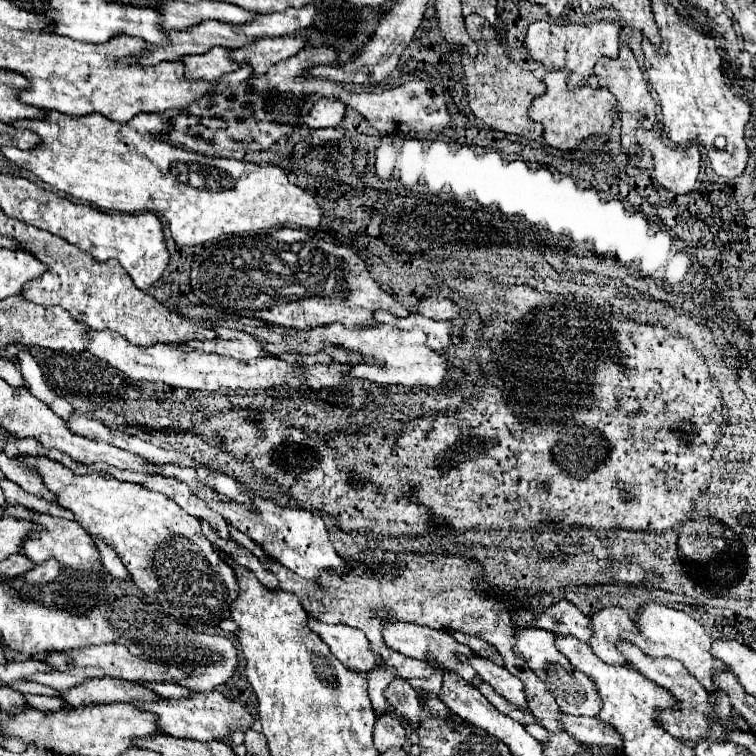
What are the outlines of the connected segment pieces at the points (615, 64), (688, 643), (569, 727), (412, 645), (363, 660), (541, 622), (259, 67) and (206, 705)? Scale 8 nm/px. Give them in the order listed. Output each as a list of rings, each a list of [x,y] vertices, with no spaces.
[[[628,47],[620,49],[616,59],[600,59],[594,67],[600,89],[608,89],[616,97],[652,97],[648,83]]]
[[[646,603],[640,607],[640,613],[636,615],[634,625],[638,629],[636,633],[630,633],[630,631],[622,633],[626,641],[638,645],[650,657],[670,657],[680,661],[708,691],[712,691],[710,675],[718,669],[726,669],[726,665],[710,655],[712,637],[696,619],[692,619],[684,611],[676,611],[658,603]]]
[[[562,713],[560,715],[560,729],[572,735],[578,743],[586,743],[592,747],[616,747],[622,749],[622,735],[610,731],[606,723],[598,723],[596,717],[572,717]]]
[[[388,617],[384,621],[384,629],[382,629],[382,637],[384,643],[388,647],[394,647],[394,651],[406,655],[406,657],[414,657],[414,659],[426,659],[426,655],[432,655],[440,665],[456,671],[460,677],[470,682],[477,673],[470,665],[464,665],[458,661],[458,655],[472,655],[472,651],[466,645],[460,645],[448,631],[436,631],[424,625],[416,625],[416,623],[406,623],[406,621],[398,621],[394,617]]]
[[[308,615],[308,623],[310,623],[310,629],[320,639],[326,641],[326,645],[330,647],[334,657],[346,669],[364,675],[364,673],[380,667],[382,661],[376,653],[370,651],[368,639],[362,631],[346,627],[346,625],[328,625],[328,623],[322,623],[310,615]]]
[[[558,601],[552,607],[548,607],[536,621],[534,625],[528,627],[538,627],[546,629],[552,633],[566,633],[576,637],[578,641],[588,641],[592,637],[590,629],[590,617],[584,615],[576,605],[570,601]]]
[[[296,35],[264,37],[264,39],[256,39],[254,43],[242,49],[234,49],[230,53],[230,59],[234,59],[234,63],[248,63],[254,75],[262,75],[268,71],[268,67],[276,65],[282,59],[296,55],[302,47],[306,47],[304,37],[296,37]]]
[[[194,691],[186,699],[162,699],[162,703],[134,703],[134,707],[142,707],[142,711],[158,715],[158,731],[162,731],[164,735],[186,737],[196,741],[212,741],[230,735],[230,725],[246,731],[254,723],[246,705],[228,699],[218,691]]]

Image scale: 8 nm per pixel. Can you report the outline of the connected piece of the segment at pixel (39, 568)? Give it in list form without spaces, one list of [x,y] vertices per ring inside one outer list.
[[[48,559],[46,563],[38,563],[34,565],[34,569],[30,573],[24,575],[24,579],[32,585],[40,585],[40,583],[48,583],[48,581],[54,581],[56,575],[60,573],[60,567],[58,567],[58,561],[56,559]]]

